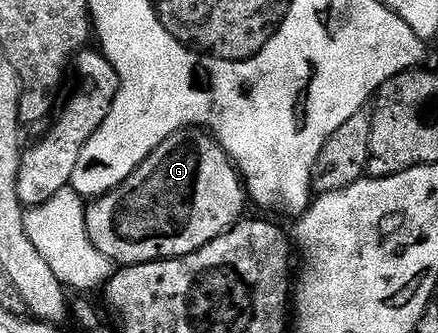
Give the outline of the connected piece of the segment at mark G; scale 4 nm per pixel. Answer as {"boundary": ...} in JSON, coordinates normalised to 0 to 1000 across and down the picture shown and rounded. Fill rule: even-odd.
{"boundary":[[[434,384],[390,405],[363,444],[326,480],[326,492],[272,565],[231,595],[215,595],[196,616],[194,670],[226,757],[269,802],[315,799],[329,787],[361,787],[368,775],[416,775],[482,721],[516,703],[553,664],[550,643],[564,622],[564,574],[550,514],[532,495],[523,462],[475,390]]]}

